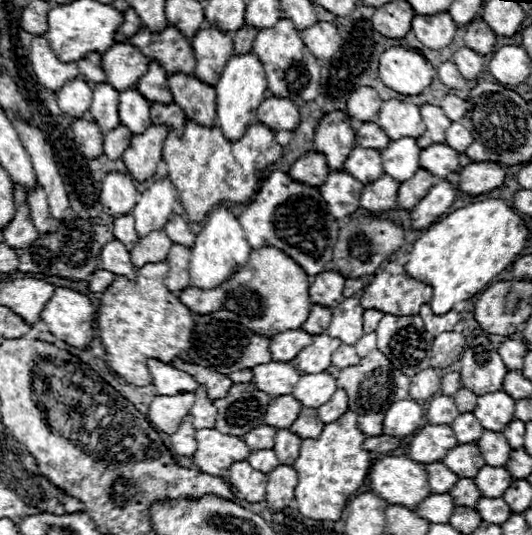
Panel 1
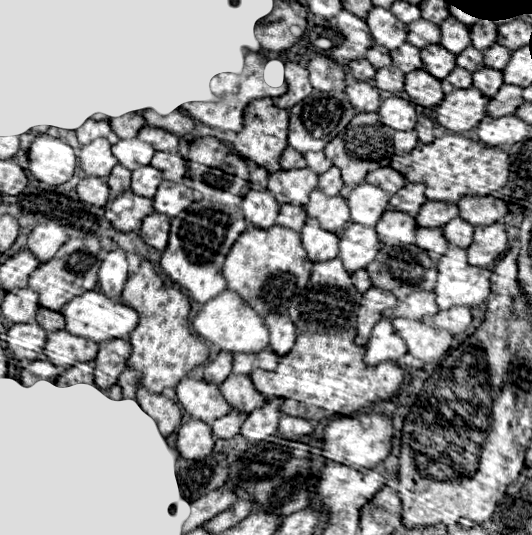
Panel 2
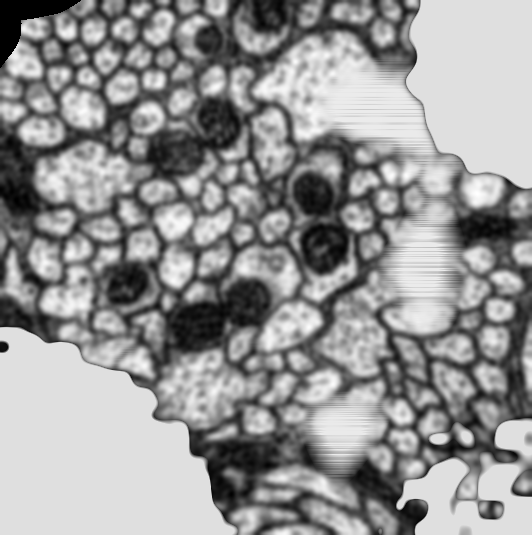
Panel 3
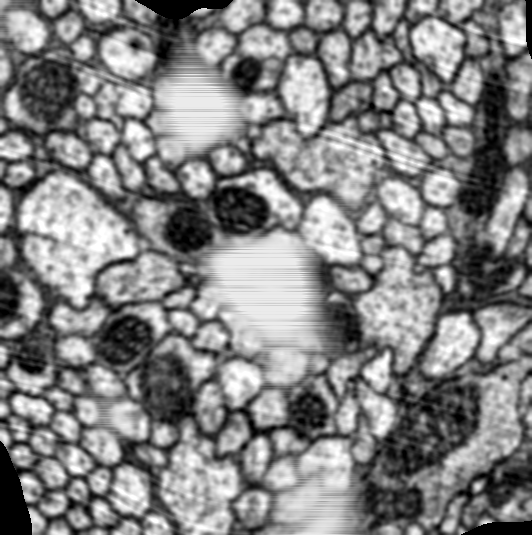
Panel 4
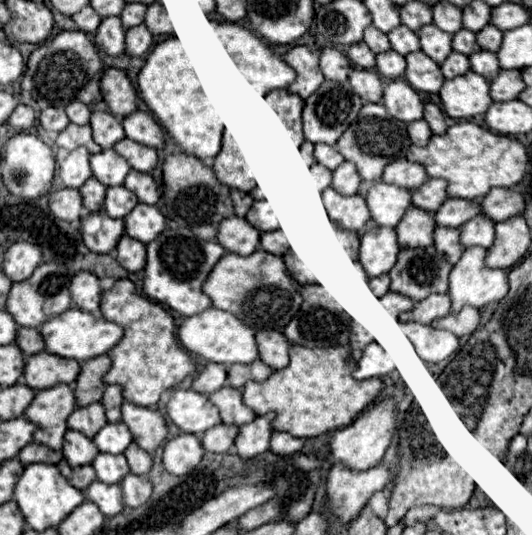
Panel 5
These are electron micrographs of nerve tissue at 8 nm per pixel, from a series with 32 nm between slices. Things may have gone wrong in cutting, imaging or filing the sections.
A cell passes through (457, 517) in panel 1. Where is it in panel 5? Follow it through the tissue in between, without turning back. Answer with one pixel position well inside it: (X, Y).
(489, 39)

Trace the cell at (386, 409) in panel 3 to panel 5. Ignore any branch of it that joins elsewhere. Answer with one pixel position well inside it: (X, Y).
(113, 438)

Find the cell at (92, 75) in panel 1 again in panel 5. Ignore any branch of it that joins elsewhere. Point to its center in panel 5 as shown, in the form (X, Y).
(81, 477)

